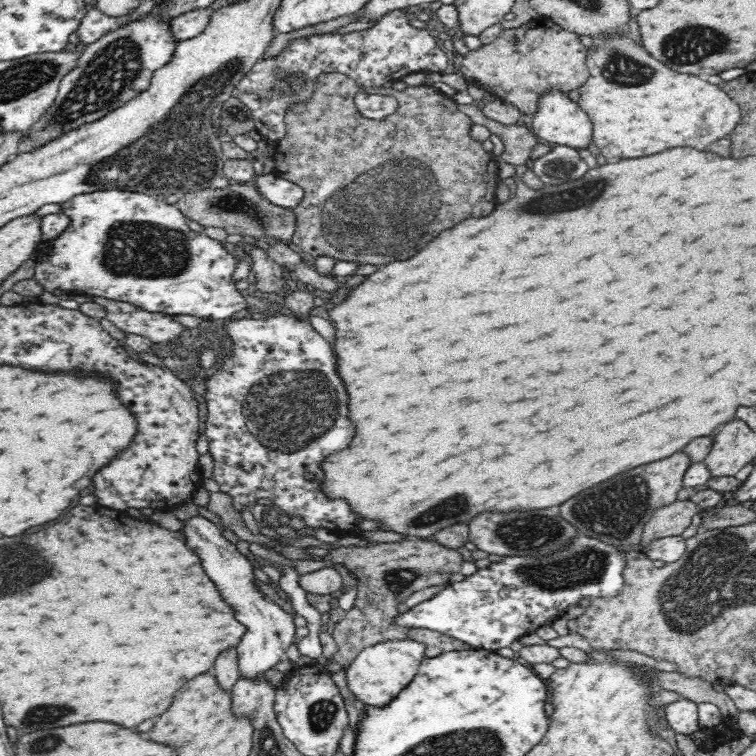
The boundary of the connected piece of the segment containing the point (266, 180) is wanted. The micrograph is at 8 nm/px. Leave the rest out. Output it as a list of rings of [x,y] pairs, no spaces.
[[[274,172],[260,175],[253,182],[268,202],[282,208],[293,209],[303,198],[302,187],[278,177]]]

